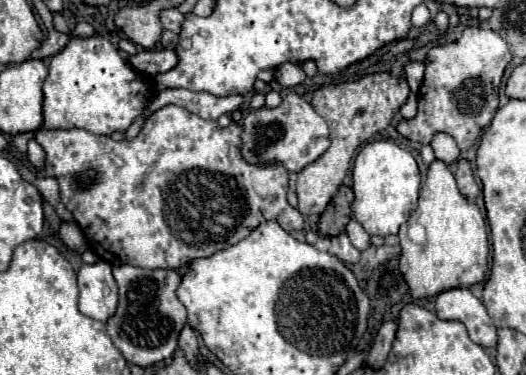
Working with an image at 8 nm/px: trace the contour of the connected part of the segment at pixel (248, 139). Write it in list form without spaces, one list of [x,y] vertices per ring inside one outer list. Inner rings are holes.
[[[289,93],[275,109],[249,111],[243,117],[243,157],[249,163],[279,161],[289,171],[301,171],[305,165],[319,159],[329,147],[329,127],[315,109],[295,93]]]

